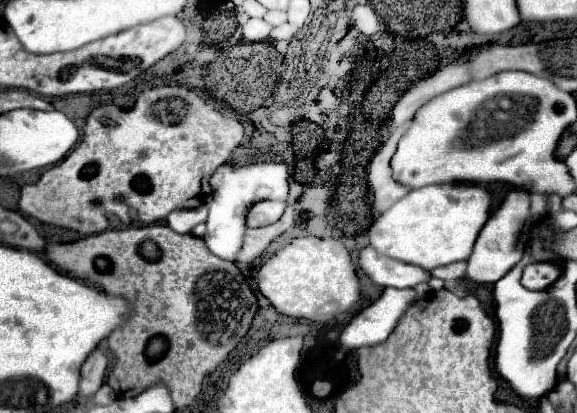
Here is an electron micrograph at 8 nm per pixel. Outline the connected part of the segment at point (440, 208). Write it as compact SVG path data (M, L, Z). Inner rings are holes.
M475 183L427 185L413 189L387 209L369 229L371 247L393 259L431 271L455 261L467 261L475 239L491 215L491 193Z

